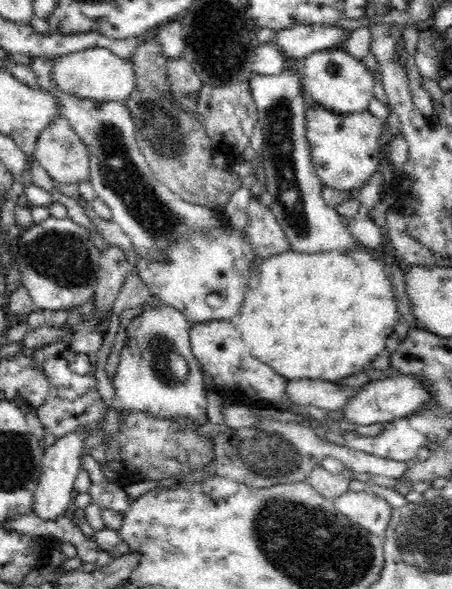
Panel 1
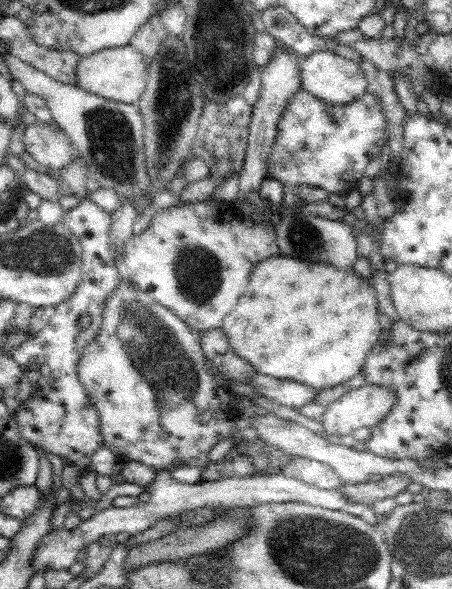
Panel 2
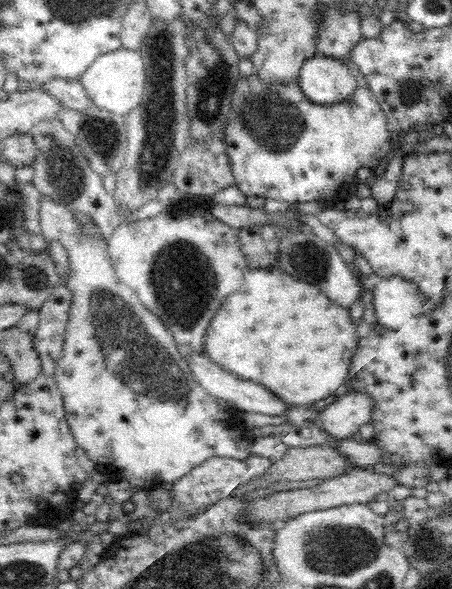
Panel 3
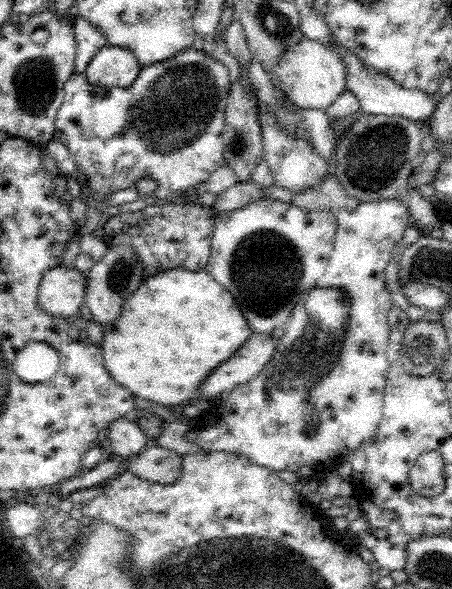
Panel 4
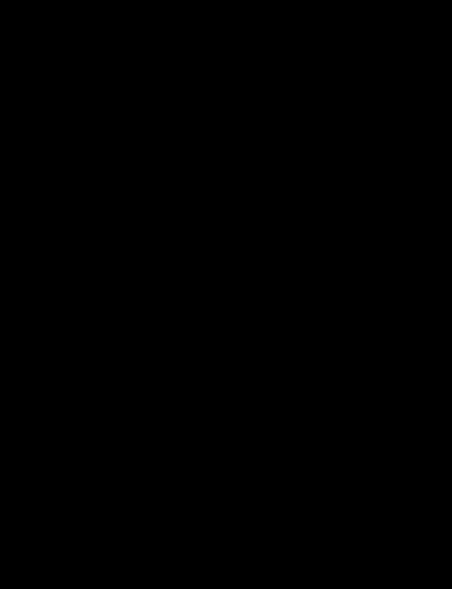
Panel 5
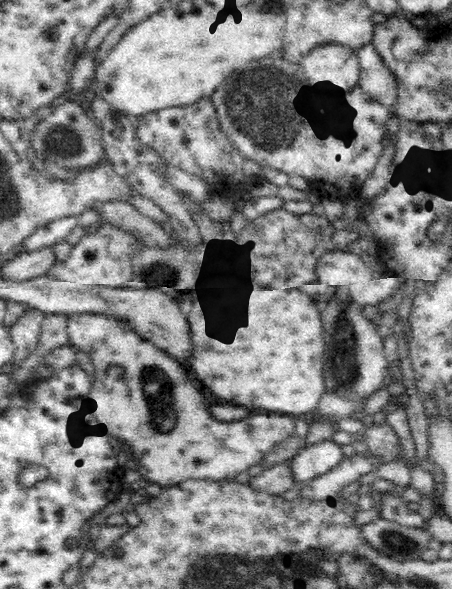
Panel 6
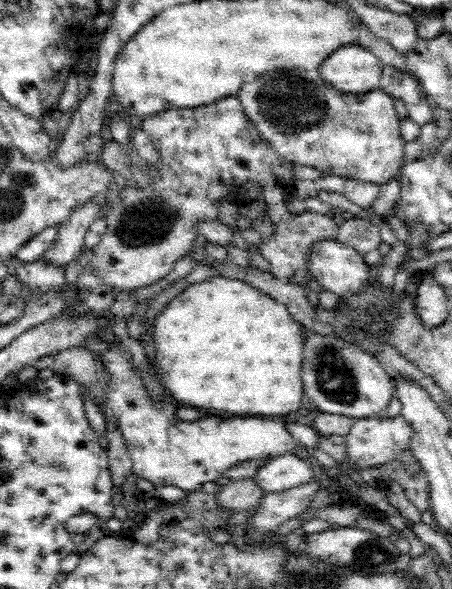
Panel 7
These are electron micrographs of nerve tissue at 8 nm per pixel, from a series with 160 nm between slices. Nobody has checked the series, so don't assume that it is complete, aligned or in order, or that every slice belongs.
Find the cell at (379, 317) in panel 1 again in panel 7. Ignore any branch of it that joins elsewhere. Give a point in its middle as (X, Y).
(222, 346)

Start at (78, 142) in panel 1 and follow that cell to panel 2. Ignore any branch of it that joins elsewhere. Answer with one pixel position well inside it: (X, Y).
(44, 142)

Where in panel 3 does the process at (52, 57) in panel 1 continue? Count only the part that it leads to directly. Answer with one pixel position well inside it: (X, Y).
(70, 92)

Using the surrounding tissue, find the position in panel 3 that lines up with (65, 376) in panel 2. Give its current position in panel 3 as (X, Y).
(57, 384)

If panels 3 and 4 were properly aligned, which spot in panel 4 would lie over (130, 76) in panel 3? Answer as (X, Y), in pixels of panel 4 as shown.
(313, 68)

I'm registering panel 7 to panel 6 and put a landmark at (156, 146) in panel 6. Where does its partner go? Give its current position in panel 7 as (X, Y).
(169, 145)

